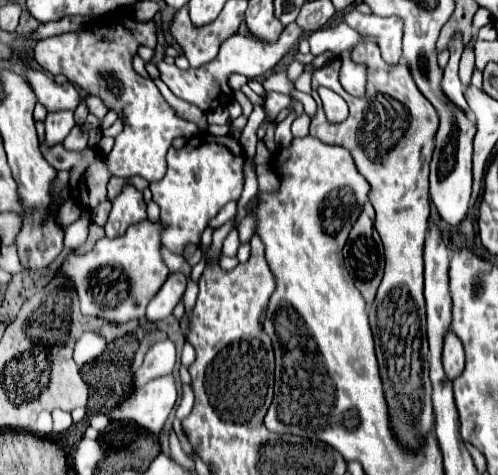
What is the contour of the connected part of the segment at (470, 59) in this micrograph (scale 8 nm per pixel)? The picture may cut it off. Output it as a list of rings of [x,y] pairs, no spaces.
[[[470,41],[464,47],[462,59],[460,59],[460,79],[462,79],[462,85],[464,87],[470,87],[472,73],[474,73],[474,41]]]

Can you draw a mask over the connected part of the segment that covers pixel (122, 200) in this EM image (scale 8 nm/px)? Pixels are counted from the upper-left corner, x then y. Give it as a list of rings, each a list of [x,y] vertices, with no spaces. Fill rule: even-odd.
[[[126,183],[122,193],[112,201],[112,211],[106,223],[106,237],[114,239],[126,233],[126,229],[138,221],[146,219],[146,203],[142,197],[142,191],[138,191],[134,185]]]

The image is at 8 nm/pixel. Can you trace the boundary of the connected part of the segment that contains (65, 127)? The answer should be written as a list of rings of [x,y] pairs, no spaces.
[[[58,111],[54,115],[48,115],[44,125],[46,125],[46,135],[44,135],[44,143],[46,147],[54,147],[54,145],[60,145],[68,133],[72,131],[74,127],[74,113],[72,111]]]

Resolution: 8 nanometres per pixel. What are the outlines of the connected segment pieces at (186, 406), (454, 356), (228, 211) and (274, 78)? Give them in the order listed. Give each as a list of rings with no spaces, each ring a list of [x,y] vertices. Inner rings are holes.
[[[182,385],[182,399],[180,399],[180,405],[176,409],[176,415],[180,415],[180,417],[188,415],[192,411],[192,405],[194,405],[194,393],[188,385]]]
[[[452,331],[444,339],[442,363],[444,363],[444,371],[450,379],[458,377],[458,373],[462,373],[462,369],[464,369],[464,347]]]
[[[232,201],[229,202],[224,206],[223,209],[218,213],[214,219],[211,219],[208,223],[208,227],[212,229],[217,229],[218,227],[221,227],[224,225],[224,223],[230,221],[230,219],[233,219],[237,212],[237,202]]]
[[[274,71],[274,75],[270,75],[266,79],[266,85],[264,85],[266,93],[268,91],[282,91],[282,93],[290,93],[294,89],[294,81],[288,79],[286,71]]]

